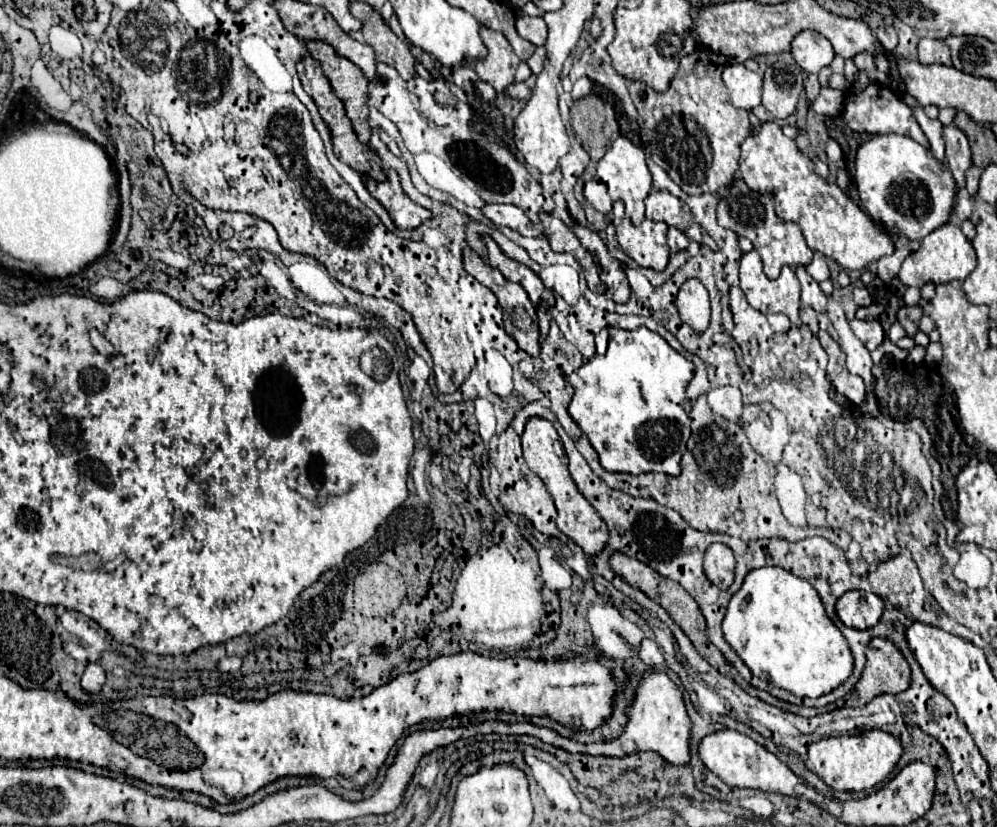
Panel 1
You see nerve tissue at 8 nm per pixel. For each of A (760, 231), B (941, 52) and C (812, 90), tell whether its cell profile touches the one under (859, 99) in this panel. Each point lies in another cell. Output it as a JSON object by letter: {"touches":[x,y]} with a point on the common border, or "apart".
{"A":"apart","B":"apart","C":"apart"}

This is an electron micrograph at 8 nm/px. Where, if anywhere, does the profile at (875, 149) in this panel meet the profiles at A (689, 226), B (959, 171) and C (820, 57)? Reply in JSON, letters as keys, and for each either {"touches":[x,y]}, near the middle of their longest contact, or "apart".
{"A":"apart","B":{"touches":[952,174]},"C":"apart"}

